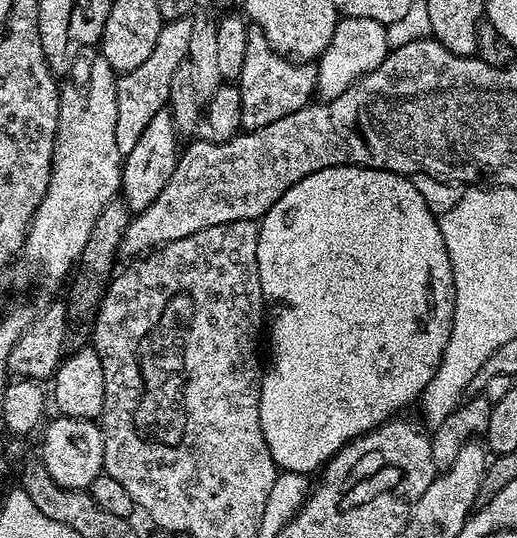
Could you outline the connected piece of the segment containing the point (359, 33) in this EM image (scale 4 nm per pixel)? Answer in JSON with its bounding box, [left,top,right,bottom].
[316,16,392,102]

